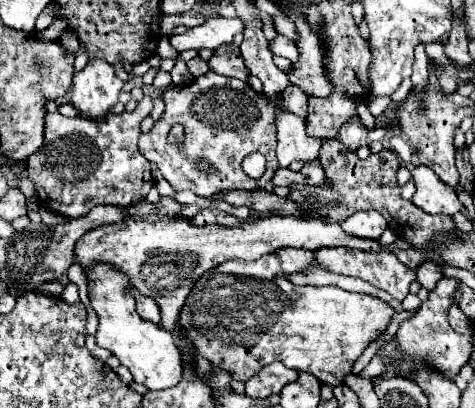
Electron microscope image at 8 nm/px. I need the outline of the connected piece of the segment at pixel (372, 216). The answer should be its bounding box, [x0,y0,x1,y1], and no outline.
[341,211,387,239]

